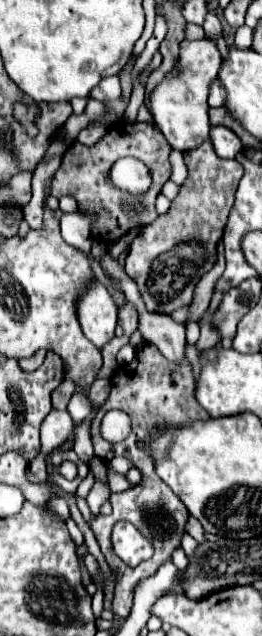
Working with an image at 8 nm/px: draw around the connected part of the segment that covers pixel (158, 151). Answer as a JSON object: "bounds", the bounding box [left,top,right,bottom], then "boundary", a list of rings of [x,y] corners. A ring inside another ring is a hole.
{"bounds":[50,122,170,244],"boundary":[[[116,122],[112,124],[106,134],[92,146],[86,148],[82,144],[74,144],[70,148],[70,152],[64,154],[62,158],[62,166],[56,172],[56,176],[52,178],[50,184],[50,196],[62,198],[62,196],[72,196],[78,206],[80,212],[88,214],[90,222],[92,222],[92,238],[104,244],[114,244],[114,240],[118,240],[120,236],[124,236],[132,226],[136,224],[150,224],[158,214],[154,210],[154,202],[156,196],[160,194],[164,182],[170,176],[170,164],[168,164],[168,154],[170,148],[166,144],[166,138],[162,136],[162,132],[158,132],[156,126],[152,124],[128,124],[128,122]],[[116,156],[132,156],[142,160],[150,172],[152,172],[152,186],[150,190],[140,196],[140,198],[133,199],[130,194],[116,188],[108,178],[108,172],[112,168],[112,164],[116,162]],[[134,202],[134,204],[142,204],[144,210],[142,214],[124,210],[126,203]]]}

